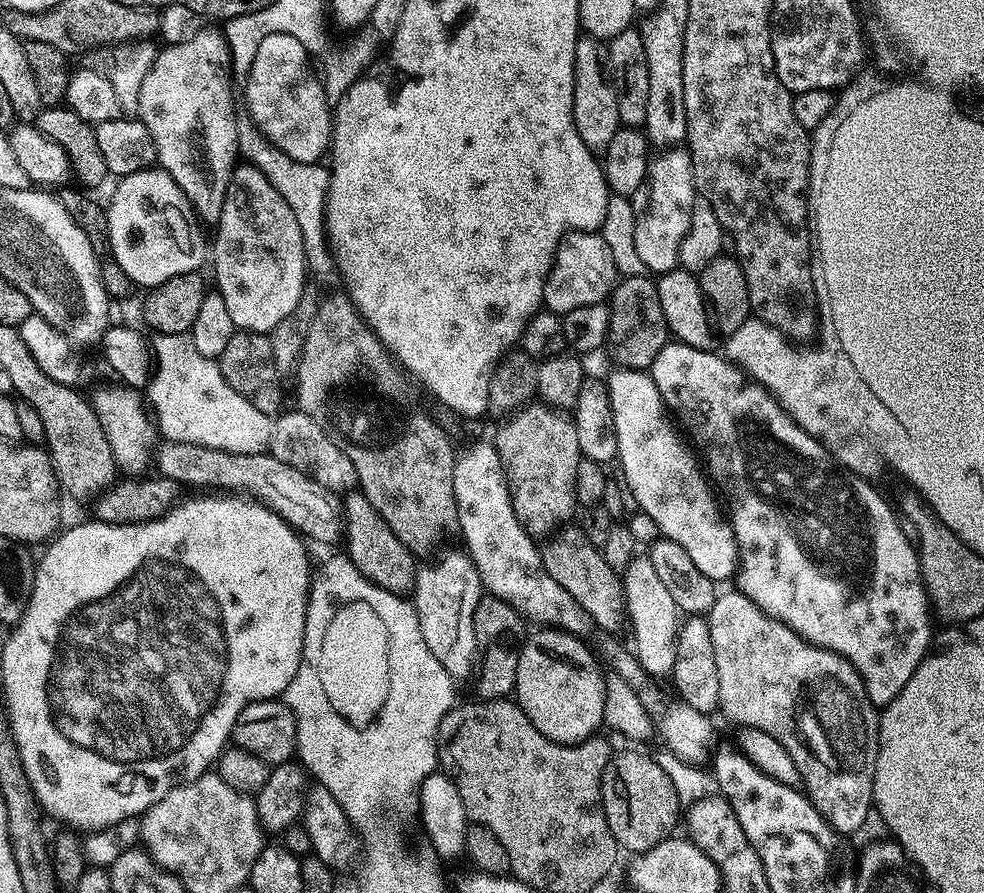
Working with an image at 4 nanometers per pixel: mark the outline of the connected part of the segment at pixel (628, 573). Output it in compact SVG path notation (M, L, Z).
M644 554L637 555L630 561L623 574L622 585L626 616L632 624L634 634L632 650L636 660L649 677L671 675L676 658L676 636L680 621L680 611L674 597L666 591L666 585L658 579L658 573Z

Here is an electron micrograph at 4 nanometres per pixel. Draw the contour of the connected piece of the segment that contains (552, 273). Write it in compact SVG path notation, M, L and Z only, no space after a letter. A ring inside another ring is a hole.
M599 231L567 232L556 248L556 257L544 283L543 307L549 312L563 314L578 310L578 306L605 303L617 280L614 259Z

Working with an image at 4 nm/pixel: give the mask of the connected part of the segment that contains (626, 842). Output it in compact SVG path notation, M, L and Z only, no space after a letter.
M620 752L613 755L612 760L606 766L602 786L600 787L606 822L614 834L617 845L631 854L639 854L658 846L658 842L669 839L676 828L676 819L682 816L682 807L679 797L671 784L670 778L662 772L662 767L651 755L643 756L640 752Z

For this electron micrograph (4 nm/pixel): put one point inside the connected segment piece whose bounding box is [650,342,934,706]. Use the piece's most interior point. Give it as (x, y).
(820, 550)

